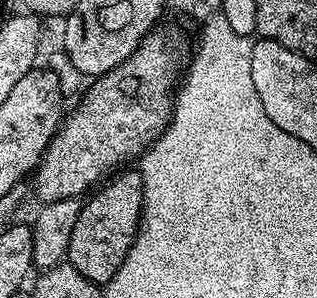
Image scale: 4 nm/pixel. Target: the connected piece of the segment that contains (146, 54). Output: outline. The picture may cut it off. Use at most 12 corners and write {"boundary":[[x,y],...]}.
{"boundary":[[152,30],[82,92],[33,172],[86,196],[169,125],[183,39]]}

